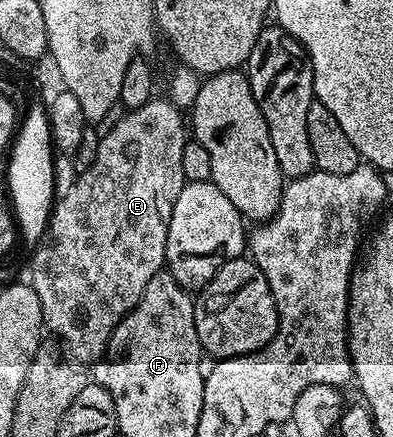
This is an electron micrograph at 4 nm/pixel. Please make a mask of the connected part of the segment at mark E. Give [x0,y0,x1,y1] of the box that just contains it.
[29,97,189,364]

